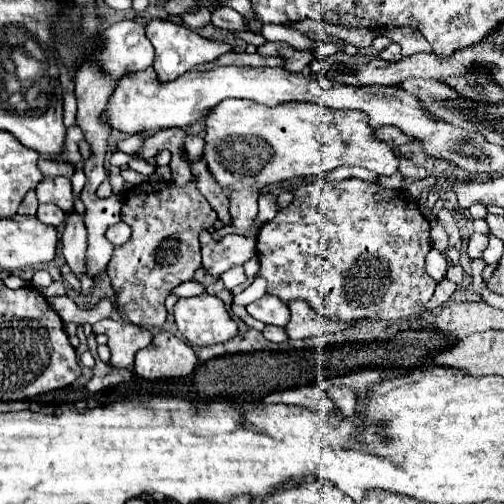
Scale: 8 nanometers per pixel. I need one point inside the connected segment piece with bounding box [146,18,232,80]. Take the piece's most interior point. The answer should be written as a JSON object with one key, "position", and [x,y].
{"position":[178,48]}

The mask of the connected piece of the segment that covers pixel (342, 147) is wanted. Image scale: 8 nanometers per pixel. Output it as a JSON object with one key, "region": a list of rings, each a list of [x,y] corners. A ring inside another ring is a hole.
{"region":[[[224,100],[206,116],[206,136],[204,136],[204,154],[202,160],[206,162],[214,180],[230,190],[230,216],[232,226],[226,232],[217,230],[213,235],[215,241],[221,240],[228,232],[242,234],[242,236],[256,236],[260,224],[254,222],[254,214],[258,212],[258,196],[266,184],[276,184],[292,178],[308,178],[308,176],[324,176],[338,166],[362,166],[372,170],[380,176],[392,176],[398,172],[398,158],[394,156],[392,148],[374,138],[374,130],[366,124],[366,116],[362,112],[338,112],[330,108],[318,108],[318,104],[298,104],[288,102],[274,108],[250,102],[250,100]]]}

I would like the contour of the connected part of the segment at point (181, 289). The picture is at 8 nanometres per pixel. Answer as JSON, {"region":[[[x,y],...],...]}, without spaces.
{"region":[[[186,282],[186,284],[180,284],[176,290],[174,290],[174,294],[178,294],[178,296],[200,296],[200,294],[204,294],[206,292],[206,288],[200,284],[200,282]]]}

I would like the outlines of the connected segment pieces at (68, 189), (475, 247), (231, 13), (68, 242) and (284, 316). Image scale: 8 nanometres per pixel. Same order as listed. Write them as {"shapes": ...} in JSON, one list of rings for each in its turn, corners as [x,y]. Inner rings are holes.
{"shapes":[[[[42,178],[42,182],[36,186],[36,194],[40,204],[56,204],[64,212],[70,212],[74,208],[72,186],[68,178]]],[[[472,234],[470,236],[470,246],[468,246],[468,254],[470,258],[482,258],[482,252],[488,246],[488,236],[484,234]]],[[[230,6],[216,8],[212,12],[212,24],[220,30],[230,30],[230,32],[250,32],[248,22]]],[[[72,210],[62,232],[62,254],[74,274],[86,272],[86,228],[82,216]]],[[[264,294],[260,300],[252,302],[246,306],[248,314],[264,324],[270,324],[270,326],[286,326],[288,320],[290,320],[290,310],[288,306],[278,300],[276,296],[270,296],[270,294]]]]}

